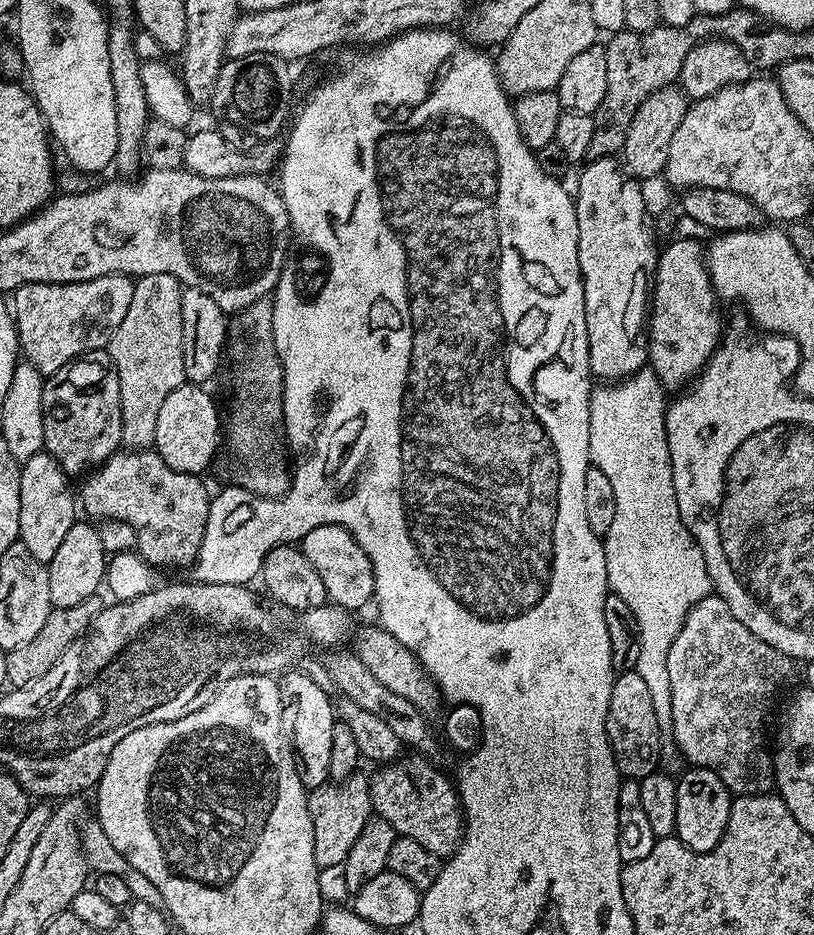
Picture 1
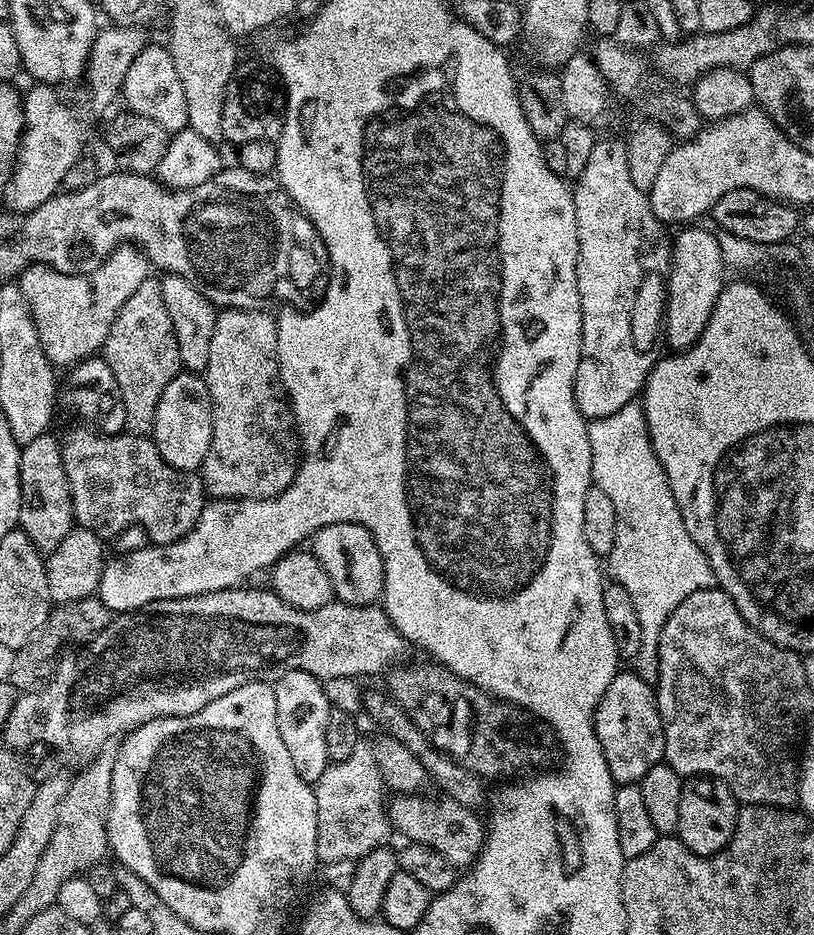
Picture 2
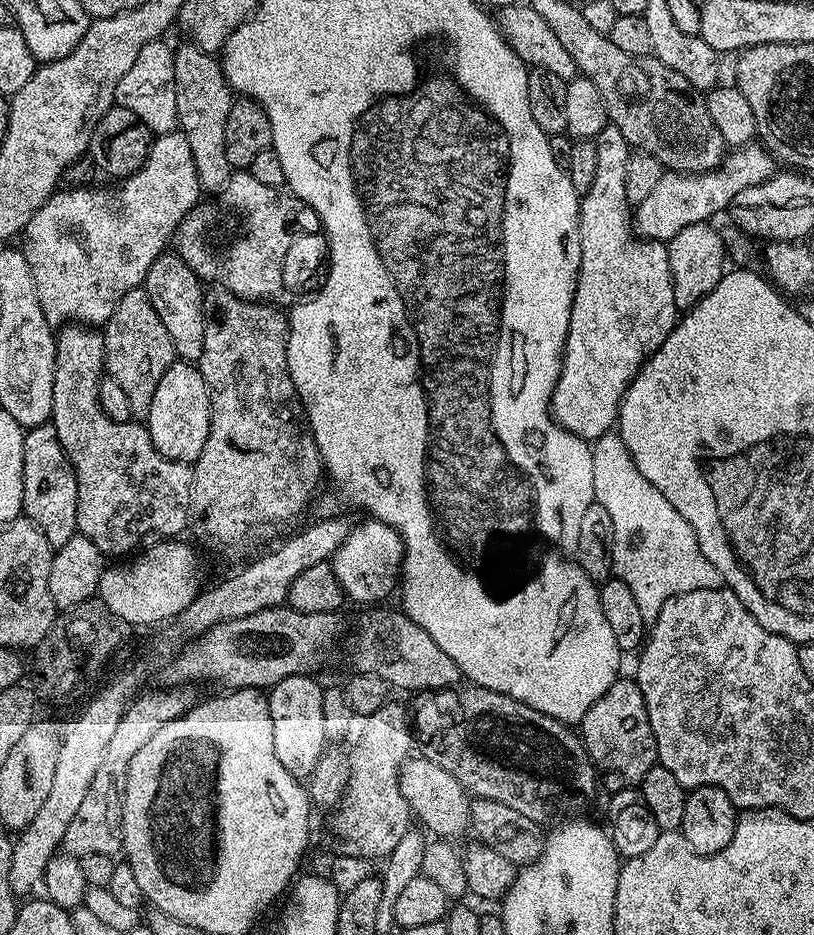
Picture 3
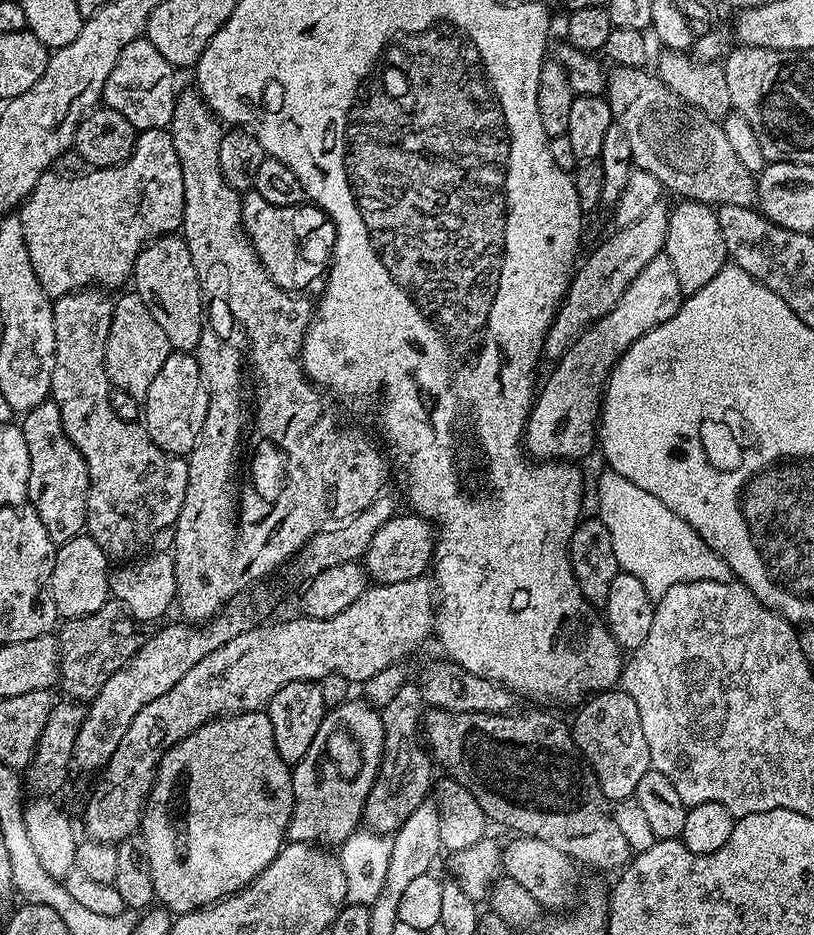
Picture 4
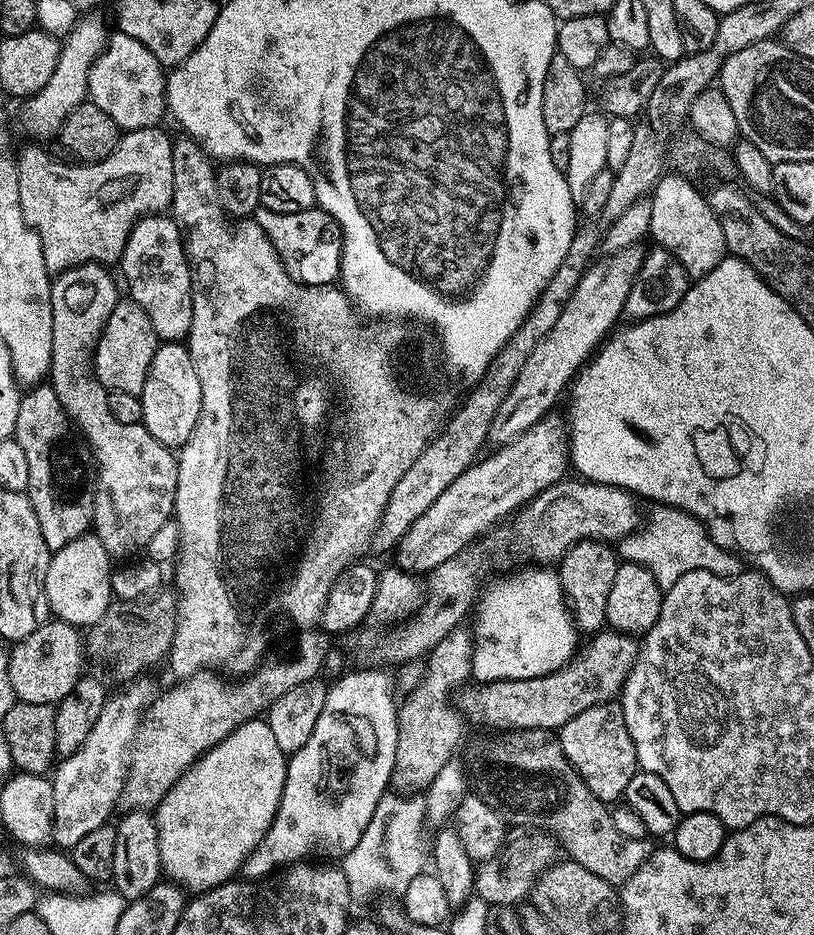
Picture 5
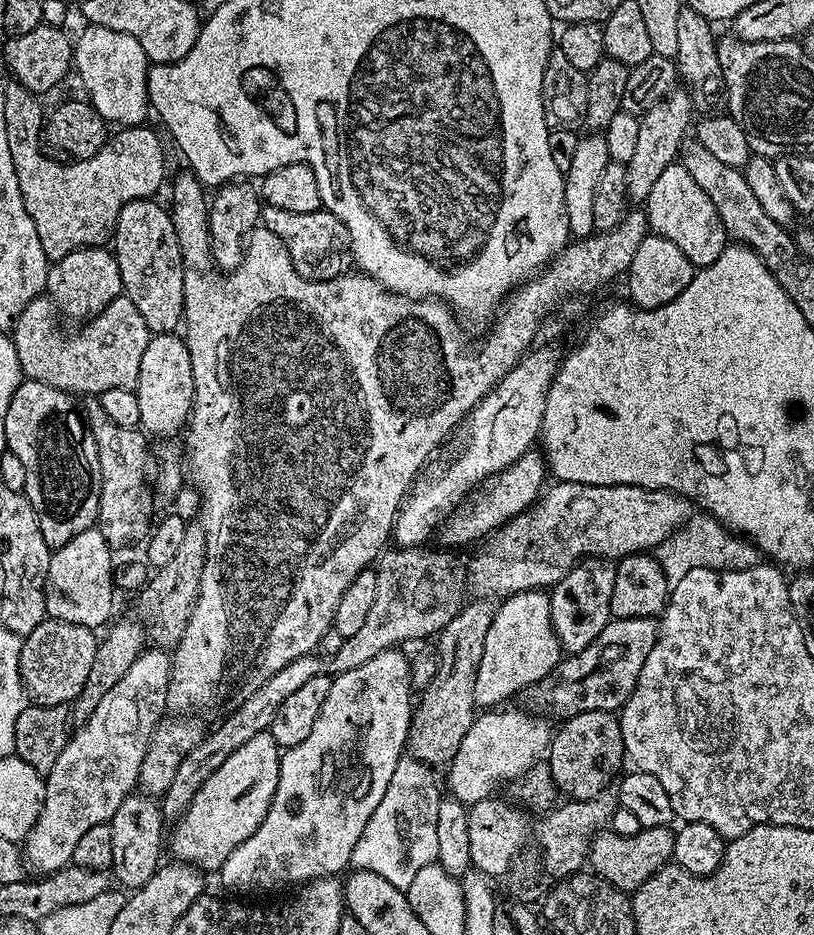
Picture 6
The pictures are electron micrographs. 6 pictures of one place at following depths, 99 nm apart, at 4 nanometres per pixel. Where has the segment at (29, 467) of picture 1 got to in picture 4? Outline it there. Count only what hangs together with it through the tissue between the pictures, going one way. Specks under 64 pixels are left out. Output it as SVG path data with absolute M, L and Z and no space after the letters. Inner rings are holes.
M52 399L43 400L38 406L23 413L20 424L26 434L26 447L30 449L30 482L27 503L38 510L46 534L59 546L70 538L81 535L88 523L88 471L82 454L70 442L62 426L60 408Z

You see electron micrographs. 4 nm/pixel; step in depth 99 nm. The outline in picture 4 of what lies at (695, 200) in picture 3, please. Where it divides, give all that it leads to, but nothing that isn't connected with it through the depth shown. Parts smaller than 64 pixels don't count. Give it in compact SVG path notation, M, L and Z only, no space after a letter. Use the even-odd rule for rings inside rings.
M661 202L650 206L650 210L646 210L646 214L638 218L638 222L616 230L609 240L602 241L589 254L588 261L584 265L581 263L575 269L568 286L568 293L560 301L560 307L556 310L556 319L549 326L548 335L544 337L543 355L545 357L563 356L566 349L572 345L572 341L594 321L605 316L616 305L618 298L626 290L626 286L638 274L642 274L644 267L655 256L663 253L670 211L669 205L666 206L666 204Z

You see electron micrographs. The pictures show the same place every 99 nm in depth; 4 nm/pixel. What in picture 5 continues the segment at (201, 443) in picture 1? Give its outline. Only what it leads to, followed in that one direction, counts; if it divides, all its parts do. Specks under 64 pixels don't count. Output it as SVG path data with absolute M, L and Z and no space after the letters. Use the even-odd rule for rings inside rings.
M164 342L157 347L154 362L150 362L146 386L139 397L144 428L166 447L173 450L183 448L190 434L194 434L198 414L202 410L202 382L198 382L192 356L183 343Z

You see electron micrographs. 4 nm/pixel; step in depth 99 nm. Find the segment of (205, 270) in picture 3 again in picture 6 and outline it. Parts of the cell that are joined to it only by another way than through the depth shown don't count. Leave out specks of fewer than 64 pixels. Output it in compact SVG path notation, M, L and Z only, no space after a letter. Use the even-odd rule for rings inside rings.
M267 205L262 212L262 224L263 227L274 230L274 234L278 234L282 242L286 242L286 250L290 250L294 270L298 270L298 274L308 280L332 280L335 276L343 276L353 263L350 234L333 212L321 210L298 214Z

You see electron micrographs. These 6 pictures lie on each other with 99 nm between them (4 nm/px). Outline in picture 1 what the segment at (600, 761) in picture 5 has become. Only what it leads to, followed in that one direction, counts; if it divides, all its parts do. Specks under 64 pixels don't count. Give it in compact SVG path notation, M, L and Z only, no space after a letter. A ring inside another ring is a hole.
M635 670L621 672L612 681L606 734L621 777L641 780L661 767L662 733L658 726L658 714L654 714L654 702L650 698L646 681L638 678Z

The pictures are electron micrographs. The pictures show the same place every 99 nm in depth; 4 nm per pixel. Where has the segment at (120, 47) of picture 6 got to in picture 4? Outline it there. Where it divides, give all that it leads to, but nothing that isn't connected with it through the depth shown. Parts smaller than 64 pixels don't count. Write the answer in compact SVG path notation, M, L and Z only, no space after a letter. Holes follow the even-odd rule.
M147 38L130 42L118 54L118 62L114 62L114 70L110 70L110 78L104 83L103 107L118 110L126 122L130 122L137 130L145 128L168 128L172 122L178 87L173 66L154 50Z

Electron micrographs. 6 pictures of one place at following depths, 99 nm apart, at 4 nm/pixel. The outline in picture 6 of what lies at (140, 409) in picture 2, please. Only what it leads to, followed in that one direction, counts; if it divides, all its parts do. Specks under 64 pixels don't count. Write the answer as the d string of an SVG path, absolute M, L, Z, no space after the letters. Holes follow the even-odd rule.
M121 295L107 304L91 320L81 323L76 333L64 333L56 321L58 309L51 300L41 298L30 302L10 329L23 375L29 380L46 382L63 392L99 394L115 388L135 389L142 353L146 351L150 333L138 314L138 306Z

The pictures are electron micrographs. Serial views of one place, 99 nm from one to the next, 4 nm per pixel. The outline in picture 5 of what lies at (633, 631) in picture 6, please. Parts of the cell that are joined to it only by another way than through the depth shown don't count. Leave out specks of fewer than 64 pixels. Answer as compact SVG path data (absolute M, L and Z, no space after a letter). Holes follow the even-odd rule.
M601 630L595 633L591 640L592 644L586 645L585 648L583 645L577 651L567 668L560 668L557 672L525 680L465 683L455 697L455 707L469 725L481 724L484 727L481 729L484 730L559 730L566 726L566 722L570 722L570 718L582 714L582 710L590 710L590 706L595 704L615 701L636 661L638 644L631 636L622 632Z

